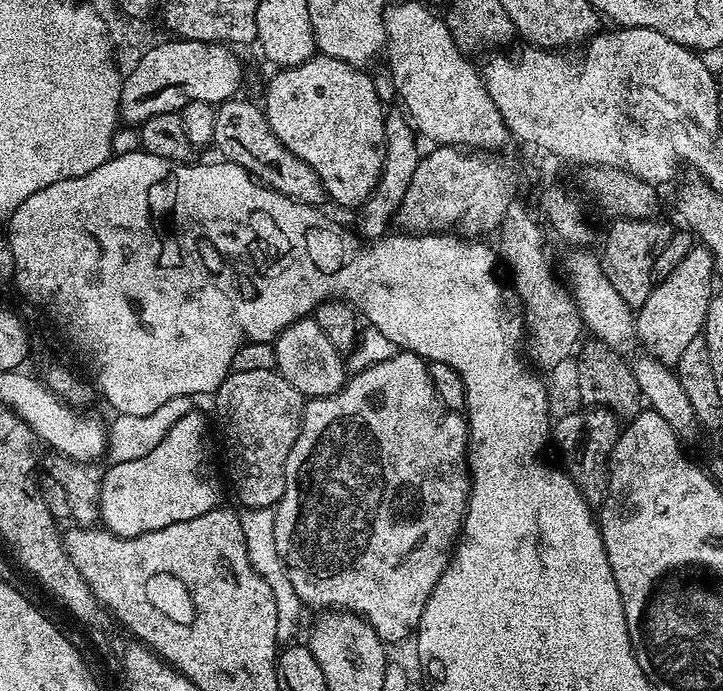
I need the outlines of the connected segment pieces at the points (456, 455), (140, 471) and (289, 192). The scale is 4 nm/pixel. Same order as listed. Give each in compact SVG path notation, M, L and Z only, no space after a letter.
M397 351L395 356L386 358L386 362L378 362L366 370L349 375L343 388L333 396L309 399L304 405L300 433L298 438L294 438L294 446L290 446L290 454L286 458L286 490L274 509L274 537L278 554L284 560L300 602L309 609L354 612L364 617L385 642L404 640L407 636L409 639L420 627L426 602L434 586L438 586L457 547L458 537L464 527L464 513L468 510L469 491L467 419L457 409L447 408L438 398L424 357L416 356L413 352Z
M200 410L187 413L170 428L164 440L144 458L109 467L100 483L100 517L114 536L141 536L154 530L198 518L220 500L220 484L212 473L208 449L208 420Z
M240 99L226 100L216 108L212 144L224 155L221 157L227 163L242 166L255 180L276 192L286 194L292 200L313 206L323 205L326 193L318 174L314 174L314 170L310 170L302 158L290 154L290 150L278 142L259 103L251 104L248 100Z

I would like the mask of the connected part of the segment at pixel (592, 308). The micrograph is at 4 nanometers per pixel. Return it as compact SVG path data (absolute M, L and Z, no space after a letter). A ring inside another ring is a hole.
M572 250L568 256L568 277L566 283L576 300L578 310L584 319L584 327L595 339L606 342L617 350L625 350L636 340L636 318L633 305L624 301L622 294L610 286L600 256L592 250Z

